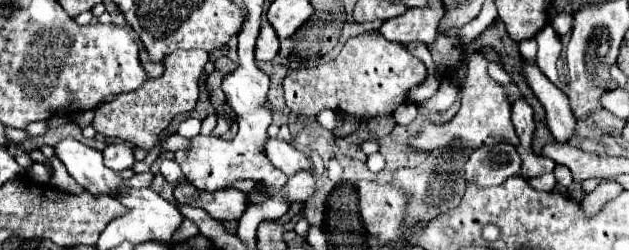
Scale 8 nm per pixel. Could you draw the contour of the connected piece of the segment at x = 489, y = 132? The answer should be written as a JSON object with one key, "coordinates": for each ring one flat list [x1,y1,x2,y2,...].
{"coordinates":[[475,53,471,57,471,61,467,63,469,65,469,71,465,77,467,85,463,85,463,93,461,93,463,95,461,109,447,123,435,125,435,123,427,121,419,133,409,137,411,147,423,149,423,151,433,151,437,147,447,147,447,145,477,149,477,147,483,147,489,143,501,143,501,141,517,147,519,139,517,139,515,127,511,123,511,103,505,97,505,89,487,75,487,63,489,61,485,57,481,57,479,53]]}

